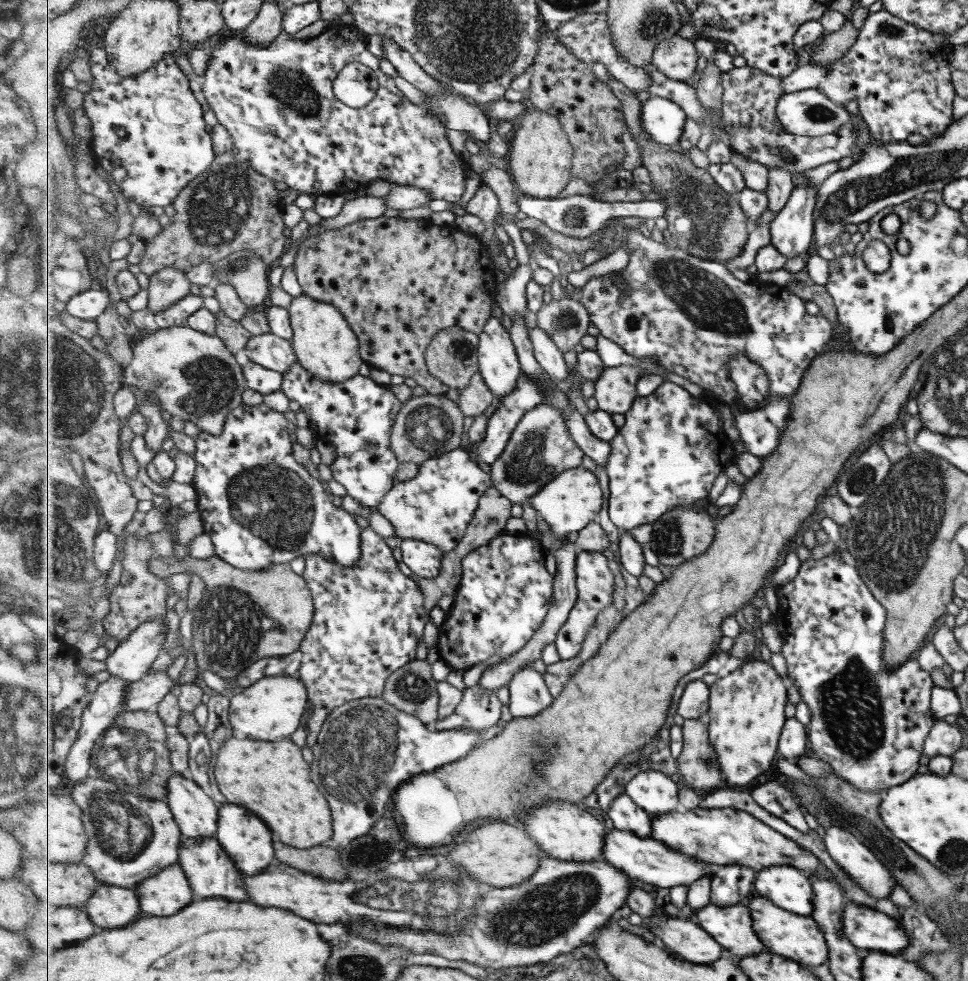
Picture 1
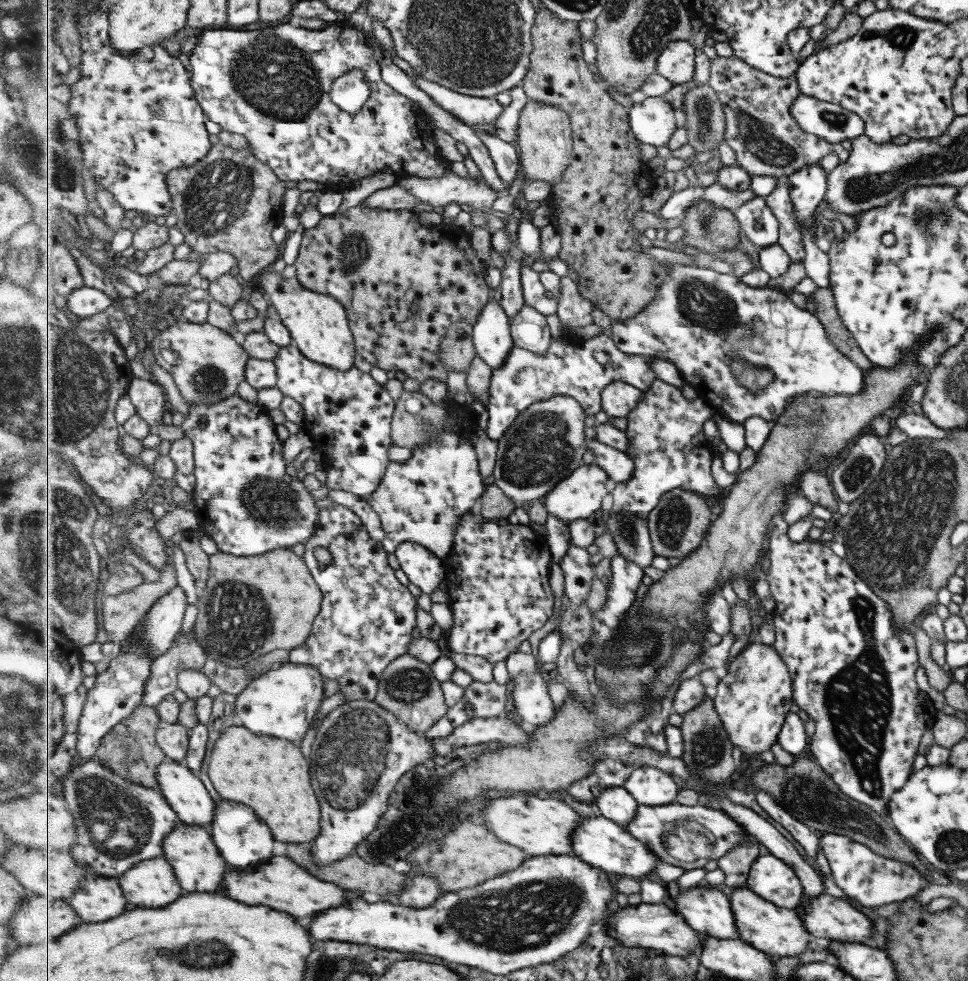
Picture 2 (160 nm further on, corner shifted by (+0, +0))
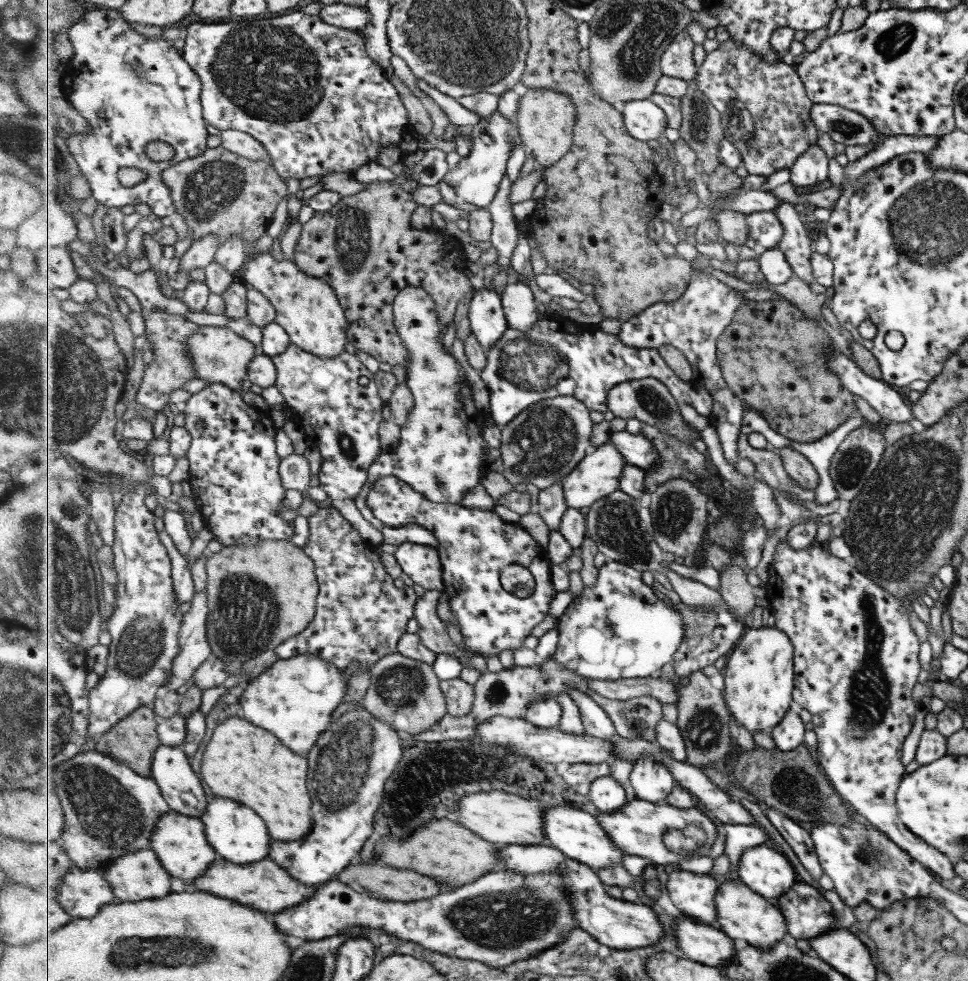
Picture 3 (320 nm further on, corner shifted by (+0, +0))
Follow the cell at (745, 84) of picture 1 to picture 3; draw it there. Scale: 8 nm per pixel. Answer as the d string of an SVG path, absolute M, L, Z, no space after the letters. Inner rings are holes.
M732 37L714 51L708 52L698 67L698 90L703 91L721 113L726 140L741 151L744 166L749 174L768 177L784 168L791 168L805 151L817 142L817 132L811 119L811 98L805 92L804 81L796 65L769 64L745 45L737 44Z

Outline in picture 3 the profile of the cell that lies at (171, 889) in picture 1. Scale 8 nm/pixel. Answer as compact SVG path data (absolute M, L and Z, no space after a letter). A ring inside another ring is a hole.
M151 849L133 851L107 863L100 871L112 885L113 892L121 901L140 901L145 899L160 899L173 892L171 874L163 868L157 853Z

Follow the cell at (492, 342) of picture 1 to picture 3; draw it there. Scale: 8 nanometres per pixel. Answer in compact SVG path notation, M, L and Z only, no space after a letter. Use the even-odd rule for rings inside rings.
M481 288L471 299L469 318L472 332L489 350L510 327L504 314L502 296L490 288Z

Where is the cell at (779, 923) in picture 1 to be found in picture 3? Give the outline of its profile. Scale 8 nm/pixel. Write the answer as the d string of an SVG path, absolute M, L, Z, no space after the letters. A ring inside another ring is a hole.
M731 875L721 879L719 894L716 896L720 929L736 940L760 949L772 949L775 943L789 938L787 917L775 901L757 894L740 877Z

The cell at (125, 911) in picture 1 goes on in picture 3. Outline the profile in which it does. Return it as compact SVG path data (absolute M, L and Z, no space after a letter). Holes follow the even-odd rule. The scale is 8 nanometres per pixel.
M75 867L64 876L63 883L57 890L53 890L60 904L75 919L90 919L100 914L103 908L115 902L116 893L107 877L99 870L82 870Z

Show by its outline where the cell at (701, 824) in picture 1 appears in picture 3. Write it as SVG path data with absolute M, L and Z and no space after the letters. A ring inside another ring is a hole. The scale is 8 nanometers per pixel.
M634 798L623 808L596 817L623 852L647 858L653 864L679 864L688 856L709 855L711 844L717 840L717 826L712 818L696 807L685 810L666 803Z

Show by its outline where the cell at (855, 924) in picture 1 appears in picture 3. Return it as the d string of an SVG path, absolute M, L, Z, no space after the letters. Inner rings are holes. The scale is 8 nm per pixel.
M797 882L775 903L787 917L789 938L794 941L809 940L836 928L832 906L806 883Z

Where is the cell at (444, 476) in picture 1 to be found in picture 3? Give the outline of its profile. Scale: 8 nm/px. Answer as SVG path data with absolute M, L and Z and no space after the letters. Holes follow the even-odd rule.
M407 287L396 296L394 304L394 316L398 333L401 335L405 346L410 352L410 361L406 366L406 379L409 388L413 391L414 407L409 415L408 421L401 428L400 442L390 451L384 451L383 456L376 460L375 464L369 469L369 480L365 484L363 491L356 496L356 504L363 517L371 522L375 528L379 528L385 537L385 543L399 547L406 543L423 544L433 549L439 550L441 542L435 532L427 530L424 526L417 523L404 524L403 526L389 526L376 518L376 514L367 505L367 495L372 491L374 482L381 480L381 477L395 476L409 484L415 492L425 496L437 504L457 504L465 498L467 492L481 482L487 474L487 460L489 444L483 438L483 426L487 418L483 412L477 409L473 402L473 392L469 388L469 382L465 379L465 370L459 364L459 360L453 354L447 352L443 344L444 326L440 321L436 302L433 296L421 287Z

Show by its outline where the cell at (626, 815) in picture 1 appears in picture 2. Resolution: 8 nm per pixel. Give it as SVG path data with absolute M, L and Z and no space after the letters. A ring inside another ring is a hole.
M616 786L603 790L602 795L595 800L594 806L603 816L626 827L630 820L635 818L639 804L624 786Z

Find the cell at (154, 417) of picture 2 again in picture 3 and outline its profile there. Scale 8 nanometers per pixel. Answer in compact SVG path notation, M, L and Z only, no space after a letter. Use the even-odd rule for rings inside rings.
M155 309L146 316L145 333L148 336L148 342L152 342L155 358L144 369L144 376L135 394L136 401L151 410L162 411L170 403L171 394L175 390L183 388L189 380L196 378L196 364L190 355L188 340L199 329L199 325L187 320L183 315L169 314L161 309Z

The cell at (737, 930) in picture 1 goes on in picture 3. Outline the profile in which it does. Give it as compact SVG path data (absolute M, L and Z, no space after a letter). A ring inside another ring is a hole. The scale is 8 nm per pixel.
M681 868L671 871L666 888L672 904L685 916L720 928L716 896L721 879L712 874L697 874Z

